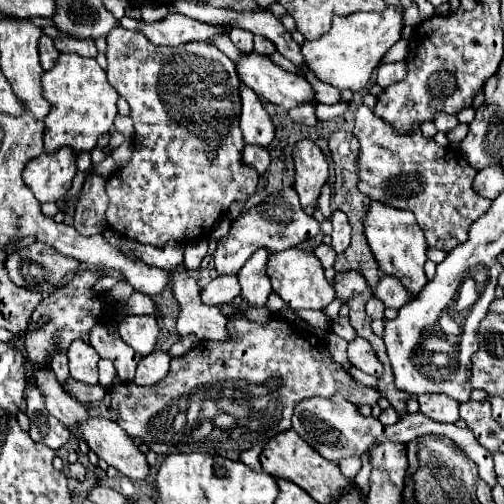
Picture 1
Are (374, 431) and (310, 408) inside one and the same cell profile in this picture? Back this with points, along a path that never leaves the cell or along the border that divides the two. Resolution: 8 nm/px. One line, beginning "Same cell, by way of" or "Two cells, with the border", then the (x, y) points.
Same cell, by way of (375, 427)

